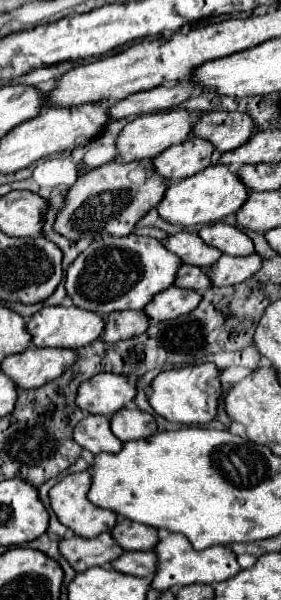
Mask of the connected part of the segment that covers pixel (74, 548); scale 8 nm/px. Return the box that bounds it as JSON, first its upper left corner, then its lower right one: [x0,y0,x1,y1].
[60,532,124,572]

